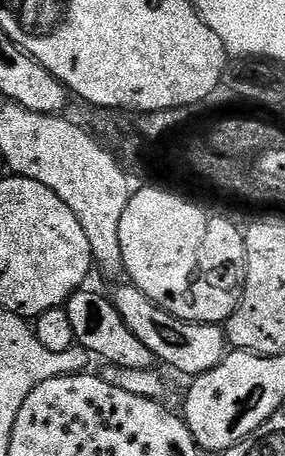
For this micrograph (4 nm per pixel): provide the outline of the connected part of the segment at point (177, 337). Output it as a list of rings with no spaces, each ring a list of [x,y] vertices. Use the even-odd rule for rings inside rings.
[[[125,283],[112,293],[112,300],[116,311],[128,323],[128,331],[152,351],[155,362],[167,365],[178,373],[183,373],[186,379],[193,379],[202,373],[212,371],[226,358],[228,342],[226,331],[222,325],[209,325],[208,323],[196,323],[195,321],[182,321],[174,317],[168,311],[164,311],[144,291],[140,291],[132,283]]]

